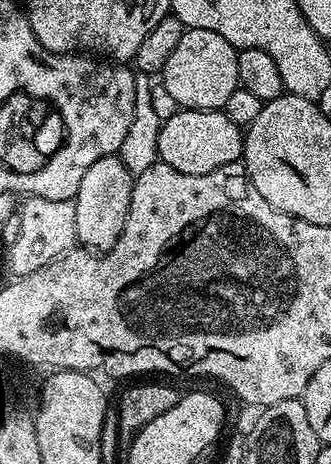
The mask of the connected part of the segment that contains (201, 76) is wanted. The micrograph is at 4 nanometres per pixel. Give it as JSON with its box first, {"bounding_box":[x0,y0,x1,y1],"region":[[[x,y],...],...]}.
{"bounding_box":[159,28,239,111],"region":[[[188,28],[179,37],[179,45],[175,45],[175,50],[171,52],[171,57],[167,57],[165,70],[161,72],[159,79],[164,83],[167,93],[175,97],[178,108],[191,111],[220,111],[225,106],[227,97],[235,93],[239,86],[237,81],[237,53],[238,48],[232,47],[219,33],[211,33],[211,29]]]}

